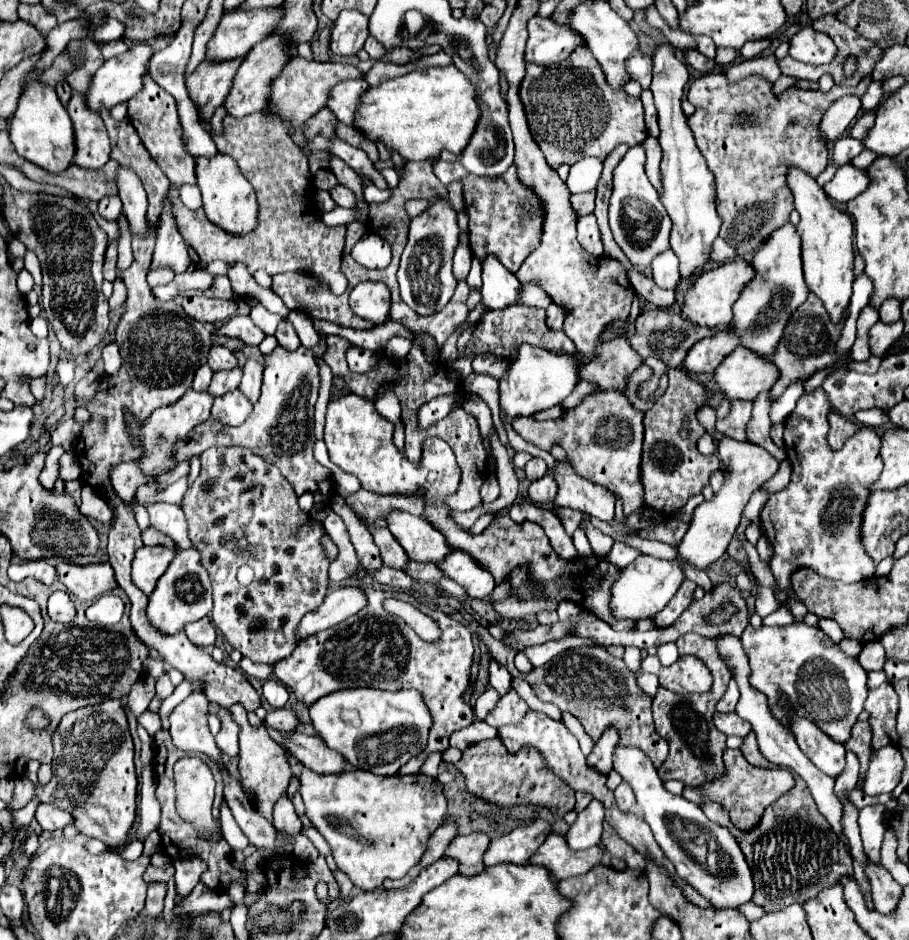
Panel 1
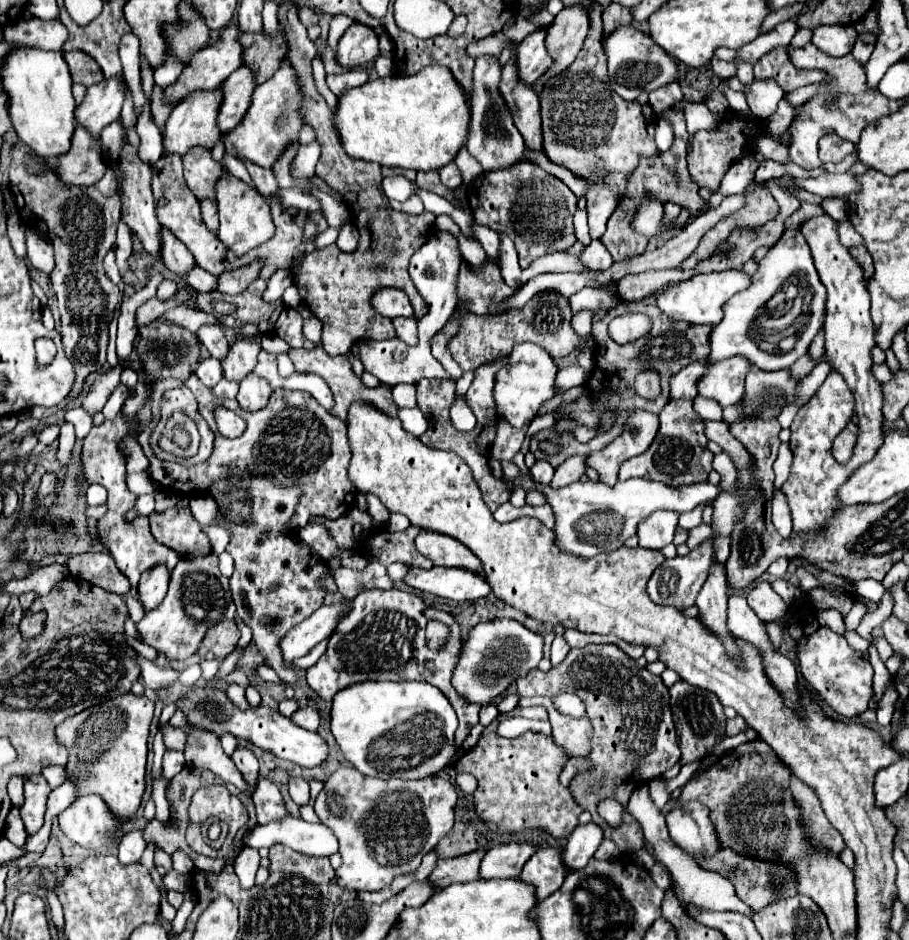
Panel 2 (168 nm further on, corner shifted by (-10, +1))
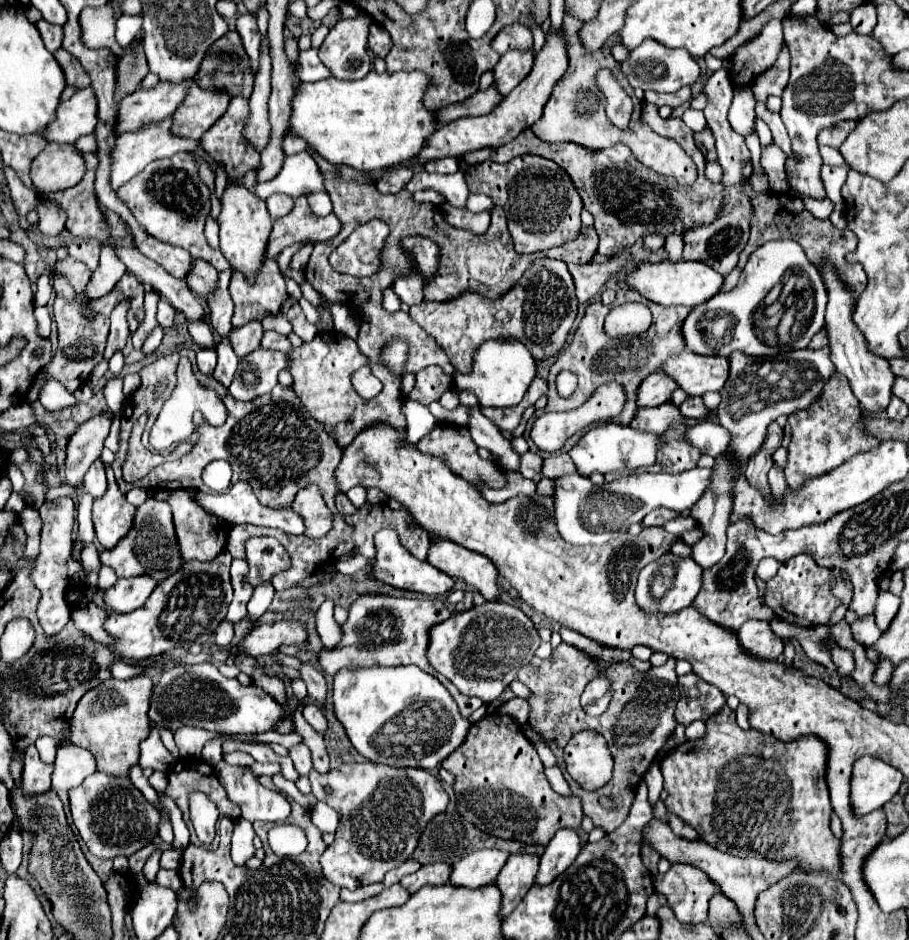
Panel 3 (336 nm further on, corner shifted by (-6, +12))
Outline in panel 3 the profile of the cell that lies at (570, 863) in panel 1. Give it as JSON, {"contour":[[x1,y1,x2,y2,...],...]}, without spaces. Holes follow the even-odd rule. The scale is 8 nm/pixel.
{"contour":[[514,854,506,860,502,872,494,880,494,884,502,892,500,916,508,916,518,906,518,902,532,888,536,872,538,872,538,856]]}

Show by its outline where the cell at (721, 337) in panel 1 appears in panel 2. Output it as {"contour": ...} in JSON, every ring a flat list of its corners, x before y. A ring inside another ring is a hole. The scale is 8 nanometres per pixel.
{"contour":[[698,359,686,365,670,383,670,399,694,399,698,395,698,379,704,377,710,359]]}

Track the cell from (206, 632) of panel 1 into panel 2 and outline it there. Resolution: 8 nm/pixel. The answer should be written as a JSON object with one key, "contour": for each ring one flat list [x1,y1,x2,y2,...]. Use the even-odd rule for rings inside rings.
{"contour":[[222,621,214,627,208,627,202,645,212,651,216,659,224,659,232,649,236,647,236,641,240,639,240,631,236,627,236,621]]}

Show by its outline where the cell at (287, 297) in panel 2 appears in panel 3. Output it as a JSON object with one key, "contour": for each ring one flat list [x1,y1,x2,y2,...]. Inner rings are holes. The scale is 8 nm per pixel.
{"contour":[[306,298,299,300,299,304,302,310,304,310,304,314,306,314,306,320,308,320,310,324,314,324,314,326,322,324,322,322,320,322,320,318,318,318,318,310,316,310,316,308,306,300]]}

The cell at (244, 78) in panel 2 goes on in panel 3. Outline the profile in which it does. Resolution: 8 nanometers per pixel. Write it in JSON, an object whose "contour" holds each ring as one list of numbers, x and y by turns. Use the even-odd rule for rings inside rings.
{"contour":[[192,82,184,102,172,114,172,134,200,140,202,134,226,112,228,102,230,96,222,96,222,92,206,92]]}

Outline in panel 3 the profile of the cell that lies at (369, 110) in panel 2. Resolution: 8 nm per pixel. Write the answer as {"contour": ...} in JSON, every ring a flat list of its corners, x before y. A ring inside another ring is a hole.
{"contour":[[368,72,366,78,358,82,344,82,334,78,324,78,312,84,300,84,292,98,292,116,286,136,298,136,306,140,308,150,324,158,334,166,350,166,360,172,378,172,402,162,414,160,420,146,436,130,434,112,426,110,422,104,422,94,428,88,428,76,424,72,396,72,378,74]]}

